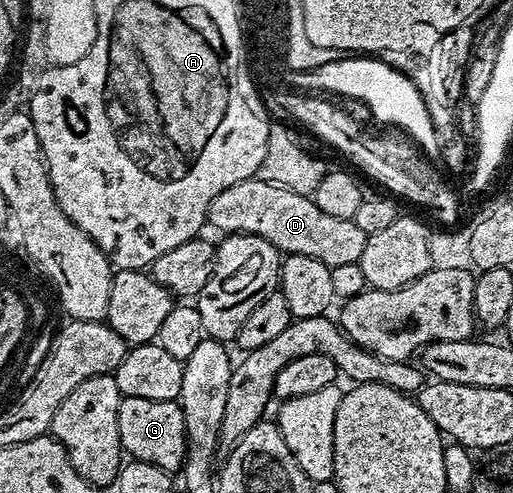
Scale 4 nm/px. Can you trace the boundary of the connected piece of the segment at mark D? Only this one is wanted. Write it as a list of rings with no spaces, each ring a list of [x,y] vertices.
[[[255,177],[230,185],[230,189],[222,189],[210,205],[207,222],[211,226],[213,223],[220,233],[257,235],[270,241],[281,253],[314,257],[330,268],[359,263],[369,237],[358,229],[354,220],[322,213],[315,198]]]

